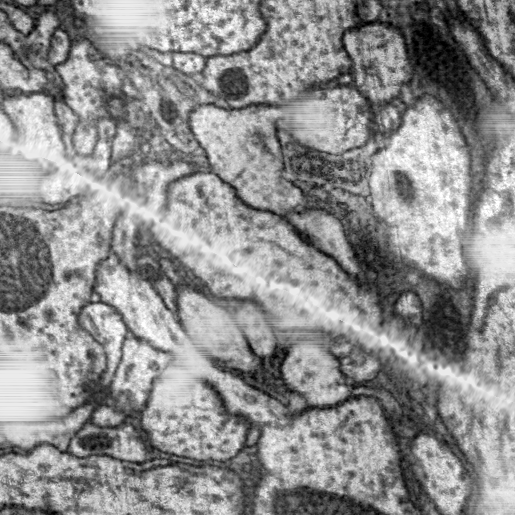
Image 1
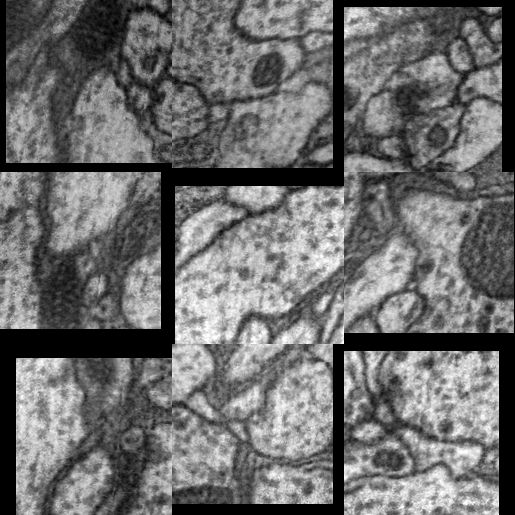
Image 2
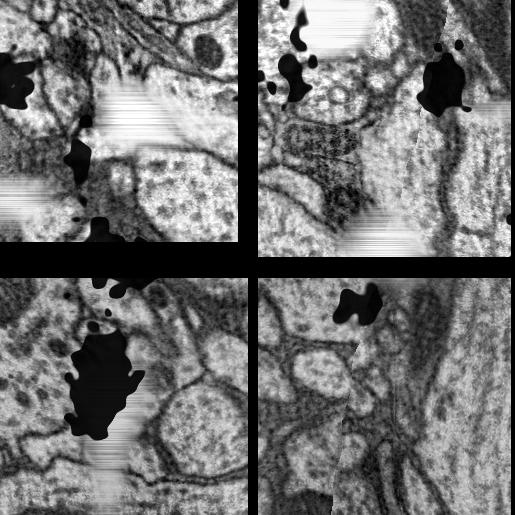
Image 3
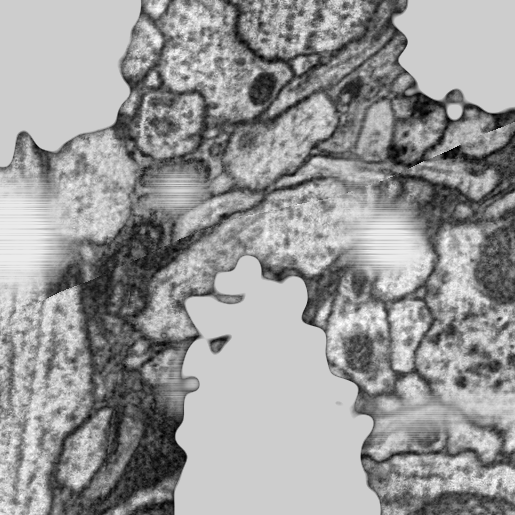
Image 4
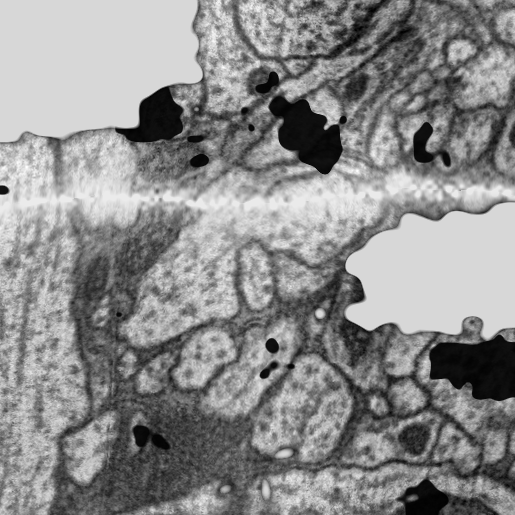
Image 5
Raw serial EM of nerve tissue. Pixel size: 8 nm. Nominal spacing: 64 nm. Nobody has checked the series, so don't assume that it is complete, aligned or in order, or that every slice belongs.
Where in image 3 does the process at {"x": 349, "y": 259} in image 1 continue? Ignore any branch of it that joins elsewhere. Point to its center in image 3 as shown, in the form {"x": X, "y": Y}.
{"x": 309, "y": 194}

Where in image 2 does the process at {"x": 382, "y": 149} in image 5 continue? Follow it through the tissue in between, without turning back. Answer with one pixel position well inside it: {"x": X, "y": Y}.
{"x": 386, "y": 114}

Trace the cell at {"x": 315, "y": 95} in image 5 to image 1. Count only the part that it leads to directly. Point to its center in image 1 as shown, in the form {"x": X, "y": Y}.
{"x": 240, "y": 144}

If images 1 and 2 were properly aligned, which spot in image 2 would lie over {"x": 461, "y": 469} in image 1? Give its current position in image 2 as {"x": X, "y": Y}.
{"x": 58, "y": 491}

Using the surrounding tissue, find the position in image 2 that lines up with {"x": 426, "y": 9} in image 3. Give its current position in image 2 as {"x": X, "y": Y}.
{"x": 104, "y": 4}

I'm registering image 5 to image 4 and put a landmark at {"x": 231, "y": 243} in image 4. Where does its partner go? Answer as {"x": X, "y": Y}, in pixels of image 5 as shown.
{"x": 219, "y": 233}

